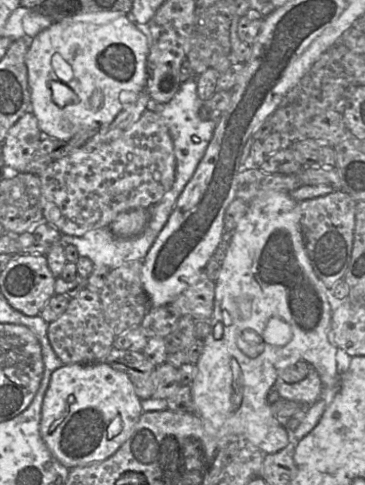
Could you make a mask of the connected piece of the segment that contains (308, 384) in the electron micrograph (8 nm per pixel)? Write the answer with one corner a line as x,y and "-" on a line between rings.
309,365
307,376
297,383
286,383
277,378
274,387
283,399
292,400
308,407
322,398
322,384
315,368

